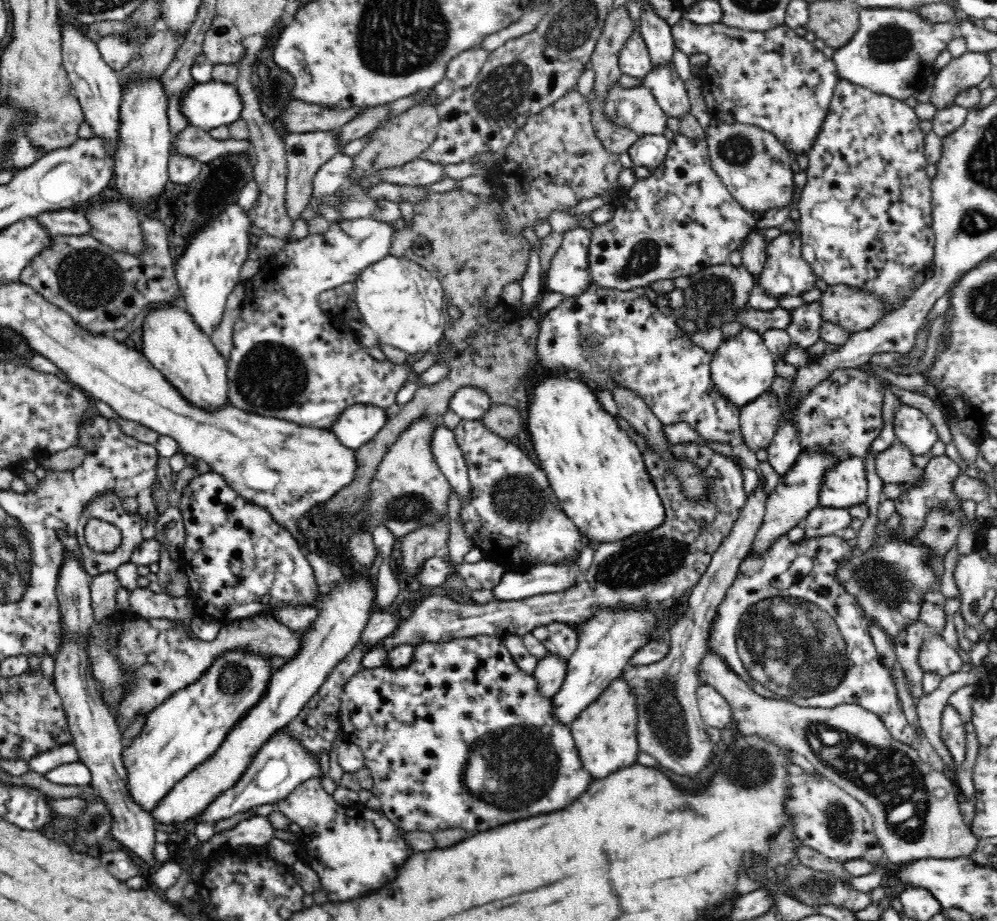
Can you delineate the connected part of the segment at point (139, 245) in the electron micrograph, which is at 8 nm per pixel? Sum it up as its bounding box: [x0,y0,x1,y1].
[84,201,146,254]

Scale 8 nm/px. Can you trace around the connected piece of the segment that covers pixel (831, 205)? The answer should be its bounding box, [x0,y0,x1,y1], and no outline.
[795,79,935,313]

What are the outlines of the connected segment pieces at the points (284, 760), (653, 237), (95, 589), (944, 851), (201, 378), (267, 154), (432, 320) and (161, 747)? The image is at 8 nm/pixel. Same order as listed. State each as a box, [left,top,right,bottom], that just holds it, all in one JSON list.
[[195,727,326,823],[589,134,758,290],[91,572,121,620],[696,652,979,864],[141,306,229,408],[236,35,293,243],[355,255,443,354],[123,648,276,812]]

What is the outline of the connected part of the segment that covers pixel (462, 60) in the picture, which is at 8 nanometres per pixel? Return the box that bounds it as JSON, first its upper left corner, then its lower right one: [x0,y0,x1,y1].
[445,47,489,89]

